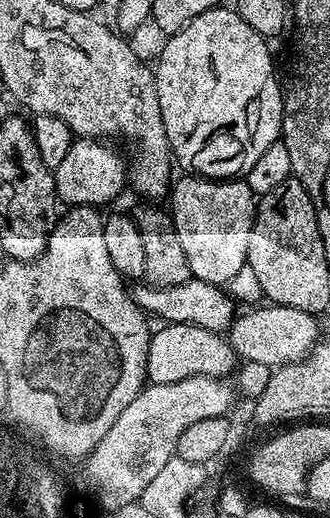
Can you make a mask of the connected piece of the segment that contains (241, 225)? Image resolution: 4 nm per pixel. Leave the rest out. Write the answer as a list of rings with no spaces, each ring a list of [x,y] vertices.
[[[183,176],[169,191],[169,213],[193,278],[222,287],[247,264],[249,236],[255,223],[257,195],[243,180],[212,180]]]

